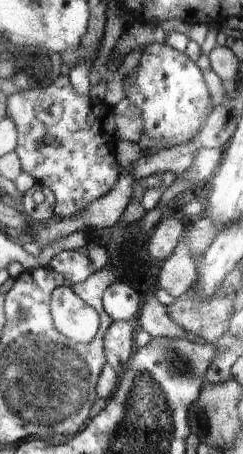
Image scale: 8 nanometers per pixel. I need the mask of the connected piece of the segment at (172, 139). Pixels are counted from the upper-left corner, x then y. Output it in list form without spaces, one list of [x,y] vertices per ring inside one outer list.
[[[155,42],[142,48],[141,58],[134,73],[123,78],[124,94],[140,111],[143,117],[143,135],[137,140],[140,148],[146,152],[173,146],[185,145],[200,128],[206,108],[208,108],[208,90],[204,86],[204,78],[198,70],[198,65],[192,62],[186,53],[172,48],[166,43]]]

